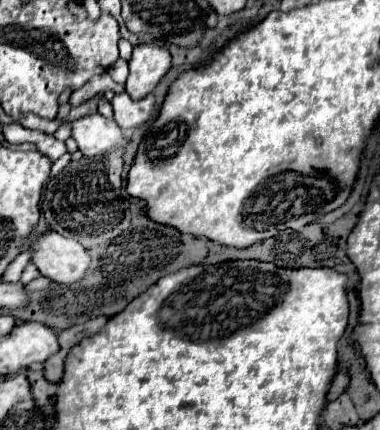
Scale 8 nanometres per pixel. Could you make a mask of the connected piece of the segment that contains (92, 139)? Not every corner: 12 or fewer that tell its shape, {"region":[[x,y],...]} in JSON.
{"region":[[97,111],[71,121],[87,157],[127,147],[121,127]]}

